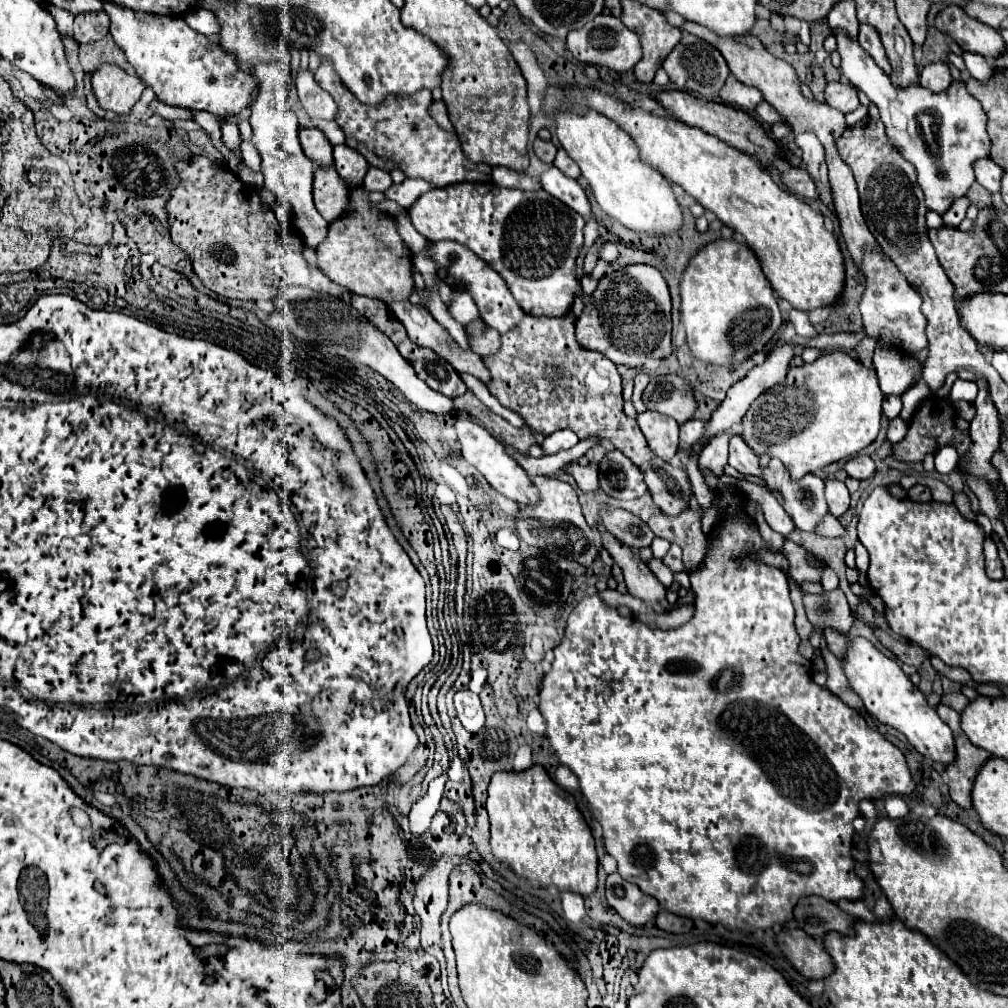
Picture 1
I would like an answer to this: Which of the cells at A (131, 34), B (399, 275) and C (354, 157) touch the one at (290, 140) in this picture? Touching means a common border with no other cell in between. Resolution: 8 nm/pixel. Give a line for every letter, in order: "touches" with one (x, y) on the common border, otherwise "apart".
A: touches (257, 78)
B: touches (325, 237)
C: apart

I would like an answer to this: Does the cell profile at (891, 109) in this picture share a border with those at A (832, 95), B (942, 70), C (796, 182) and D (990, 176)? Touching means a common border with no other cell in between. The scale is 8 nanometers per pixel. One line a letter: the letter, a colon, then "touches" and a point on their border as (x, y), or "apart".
A: touches (851, 83)
B: touches (933, 91)
C: apart
D: touches (974, 162)

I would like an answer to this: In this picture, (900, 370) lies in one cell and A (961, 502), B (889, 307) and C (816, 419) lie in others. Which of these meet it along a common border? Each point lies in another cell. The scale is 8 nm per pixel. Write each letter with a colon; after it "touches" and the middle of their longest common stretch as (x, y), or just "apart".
A: apart
B: touches (894, 347)
C: touches (878, 381)

